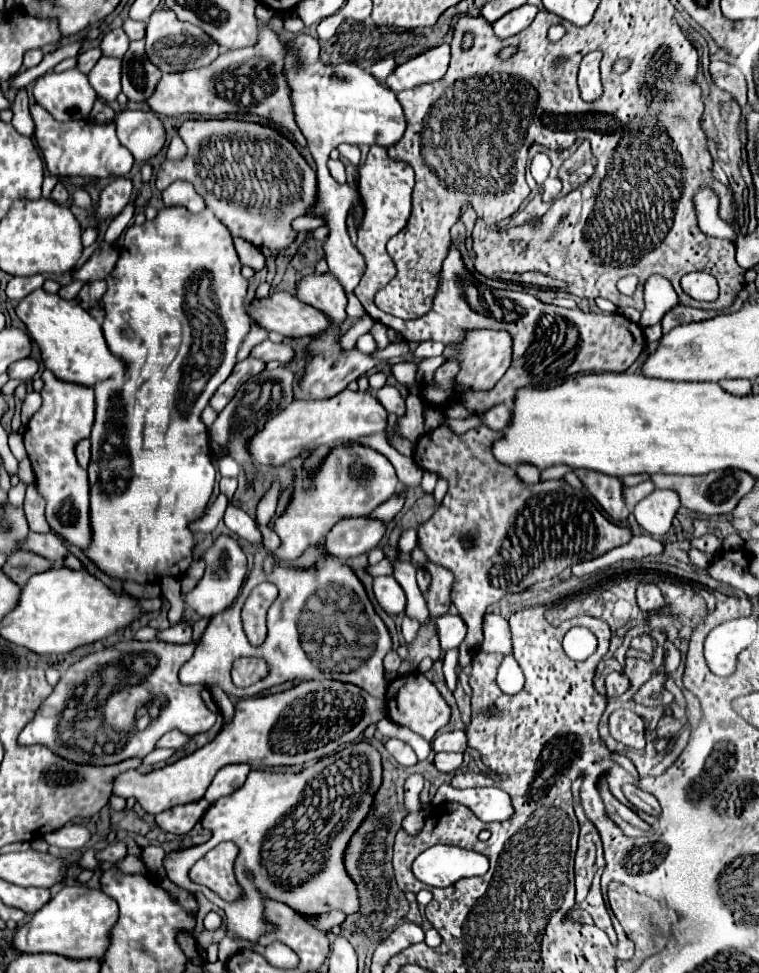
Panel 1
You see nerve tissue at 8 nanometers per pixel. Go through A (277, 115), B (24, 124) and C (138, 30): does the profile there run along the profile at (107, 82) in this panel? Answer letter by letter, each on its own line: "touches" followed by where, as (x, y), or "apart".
A: apart
B: apart
C: apart

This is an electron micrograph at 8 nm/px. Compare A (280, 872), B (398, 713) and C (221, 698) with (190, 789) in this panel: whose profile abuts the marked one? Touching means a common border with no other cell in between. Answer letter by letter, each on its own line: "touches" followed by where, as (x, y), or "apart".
A: touches (331, 753)
B: touches (385, 707)
C: touches (231, 717)

